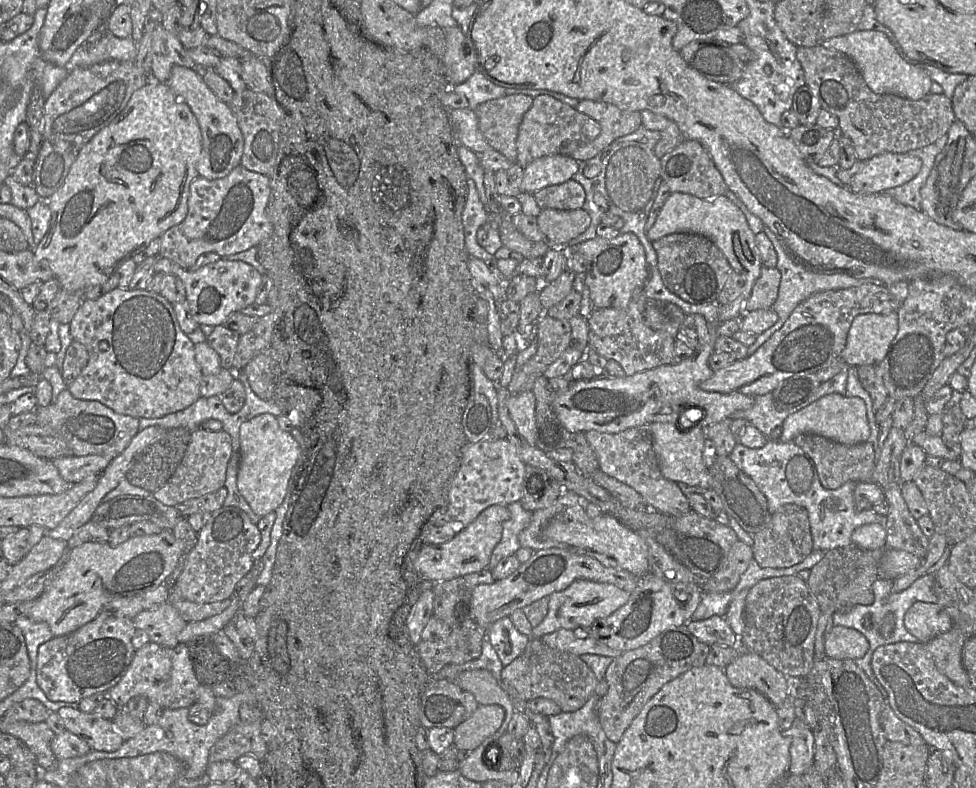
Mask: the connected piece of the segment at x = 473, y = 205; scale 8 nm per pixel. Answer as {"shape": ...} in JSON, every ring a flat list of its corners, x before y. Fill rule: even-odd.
{"shape":[[468,178,468,196,462,214,465,244,470,257,481,260,498,281,508,280,497,268,497,260,477,242,477,232,487,222,487,212,483,206,475,182]]}

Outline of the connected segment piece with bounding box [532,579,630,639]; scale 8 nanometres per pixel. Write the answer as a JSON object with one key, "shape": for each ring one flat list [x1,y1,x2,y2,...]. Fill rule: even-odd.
{"shape":[[584,579,575,580,566,589,549,596,548,613,544,620,533,628,532,637,541,639,544,635,559,629,589,629,597,620,610,616,629,599,630,593,616,585]]}

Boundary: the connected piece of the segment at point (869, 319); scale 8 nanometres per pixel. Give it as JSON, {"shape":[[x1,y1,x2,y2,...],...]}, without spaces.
{"shape":[[866,313,856,316,850,326,847,342,841,358,847,366,878,365,886,356,889,347,898,332,898,313]]}

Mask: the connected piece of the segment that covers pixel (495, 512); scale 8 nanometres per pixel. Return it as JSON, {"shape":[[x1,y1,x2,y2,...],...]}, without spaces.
{"shape":[[492,505,446,543,423,545,414,562,416,572,424,579,438,583,487,568,492,552,501,540,503,524,509,517,508,505]]}

